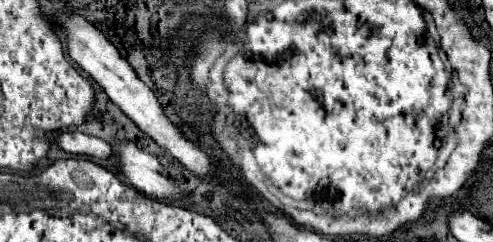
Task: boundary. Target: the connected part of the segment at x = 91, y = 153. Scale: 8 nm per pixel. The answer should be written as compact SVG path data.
M60 133L56 139L56 145L72 155L88 155L88 157L98 157L98 159L104 159L112 153L106 141L84 135L84 133Z

